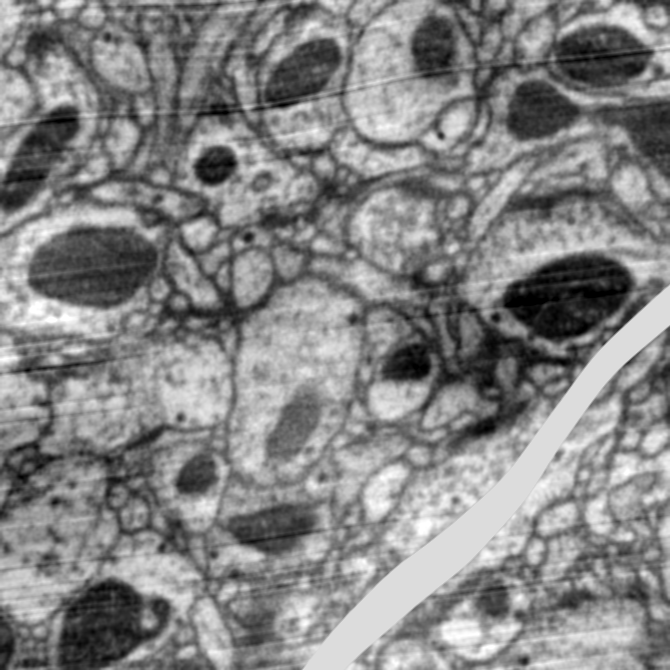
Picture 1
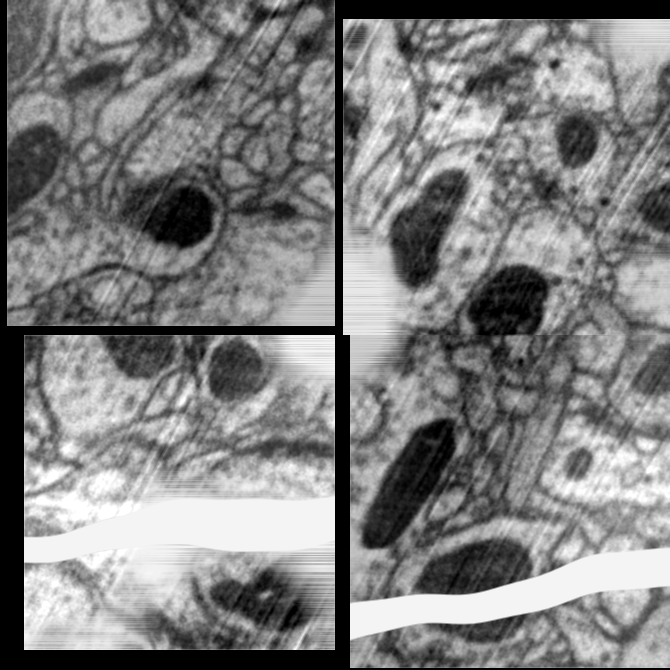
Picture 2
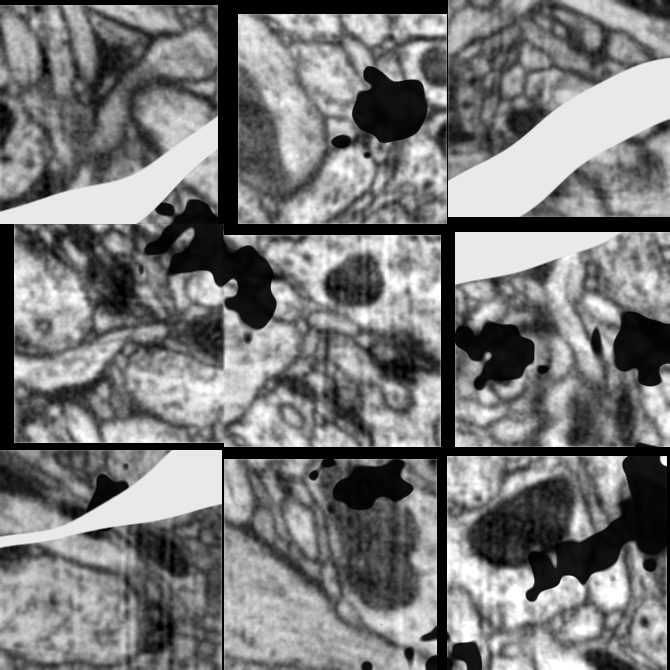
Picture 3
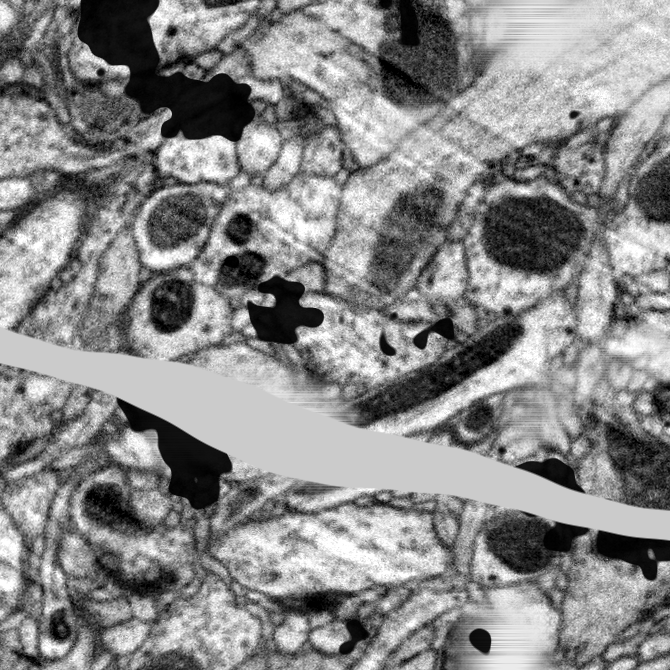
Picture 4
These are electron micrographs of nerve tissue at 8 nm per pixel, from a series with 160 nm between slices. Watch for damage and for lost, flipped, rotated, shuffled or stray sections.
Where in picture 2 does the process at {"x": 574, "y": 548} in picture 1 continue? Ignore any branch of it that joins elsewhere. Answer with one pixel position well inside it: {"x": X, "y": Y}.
{"x": 256, "y": 155}

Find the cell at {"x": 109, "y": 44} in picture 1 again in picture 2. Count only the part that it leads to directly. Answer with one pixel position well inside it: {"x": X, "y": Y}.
{"x": 521, "y": 402}

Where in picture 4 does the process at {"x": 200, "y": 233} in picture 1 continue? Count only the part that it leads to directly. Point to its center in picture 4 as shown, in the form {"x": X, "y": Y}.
{"x": 171, "y": 226}

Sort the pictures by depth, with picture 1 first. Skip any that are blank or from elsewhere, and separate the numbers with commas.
1, 2, 3, 4

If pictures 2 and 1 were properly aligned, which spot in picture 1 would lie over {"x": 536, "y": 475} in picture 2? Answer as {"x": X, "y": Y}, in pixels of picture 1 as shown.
{"x": 168, "y": 171}

